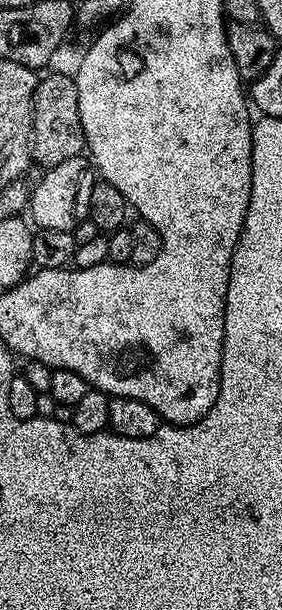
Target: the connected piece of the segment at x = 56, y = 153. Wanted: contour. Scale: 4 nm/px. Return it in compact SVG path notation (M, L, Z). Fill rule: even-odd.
M72 74L49 75L38 82L33 94L33 142L31 159L41 169L71 161L86 150L83 121L79 117L79 89Z

